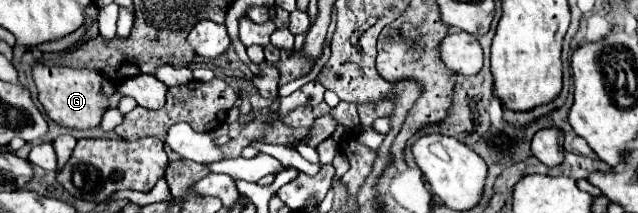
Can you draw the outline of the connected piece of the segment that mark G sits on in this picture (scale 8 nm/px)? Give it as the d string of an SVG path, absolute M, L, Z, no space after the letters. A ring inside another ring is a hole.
M37 62L33 66L33 82L39 90L39 102L43 104L47 116L69 128L93 128L101 122L103 112L109 108L107 98L101 96L101 76L97 72L89 70L75 70L75 68L65 68L65 66L45 66Z

